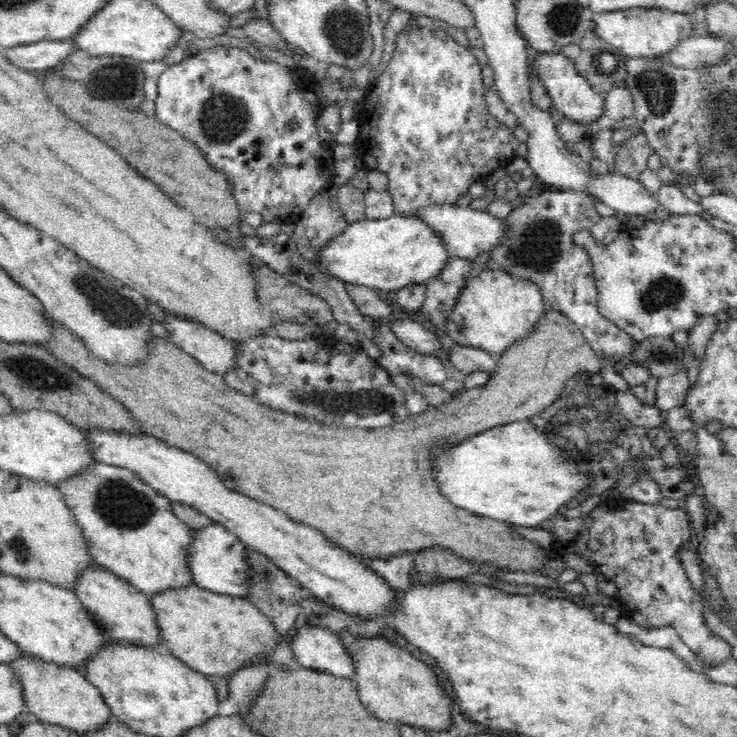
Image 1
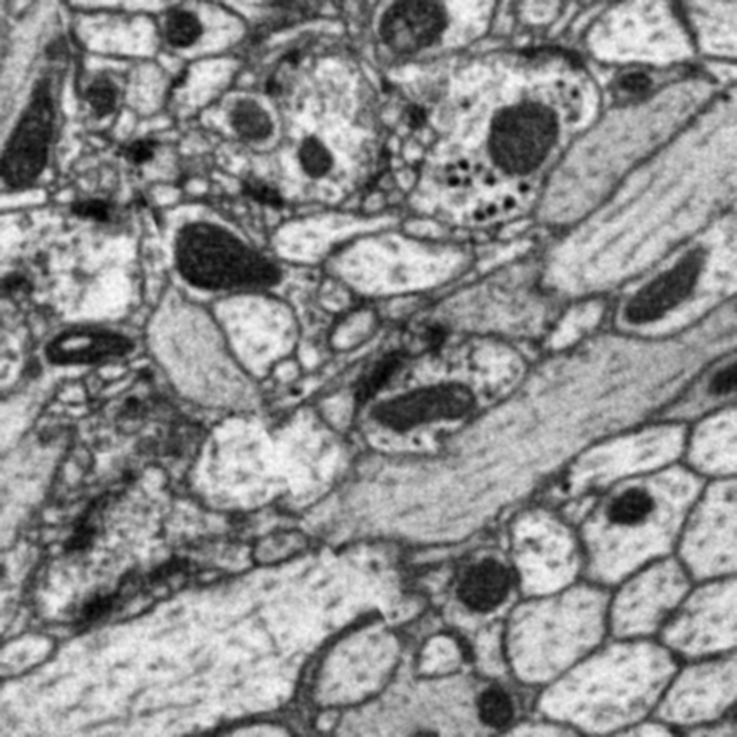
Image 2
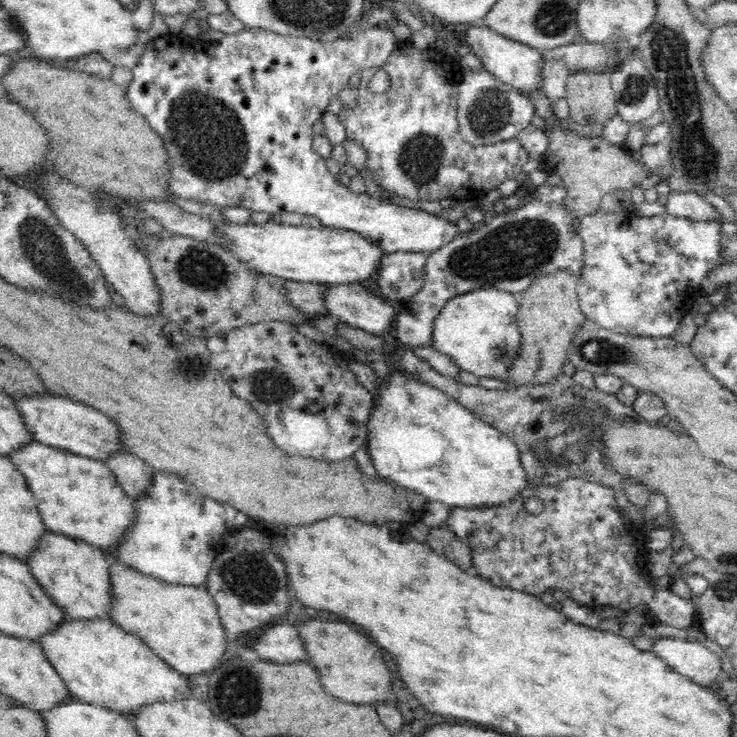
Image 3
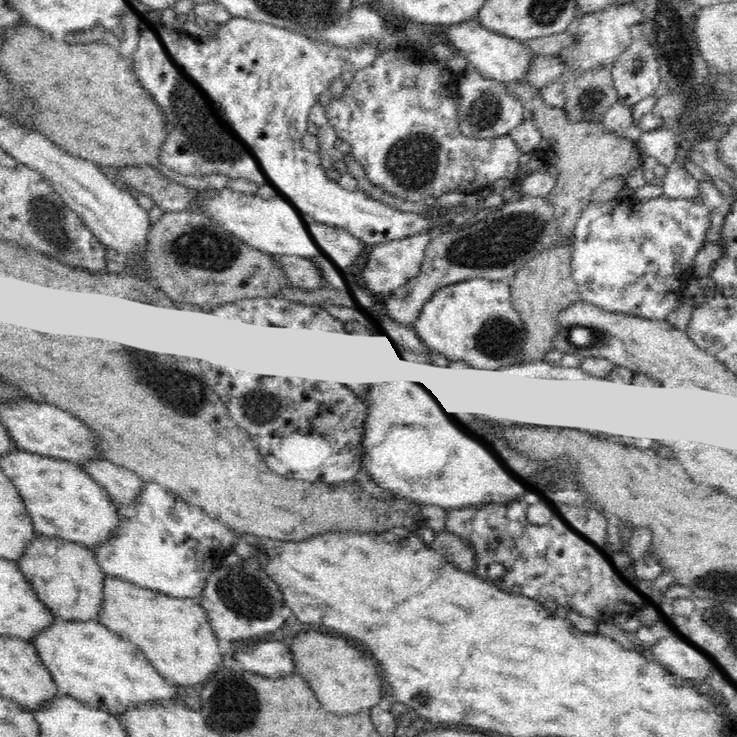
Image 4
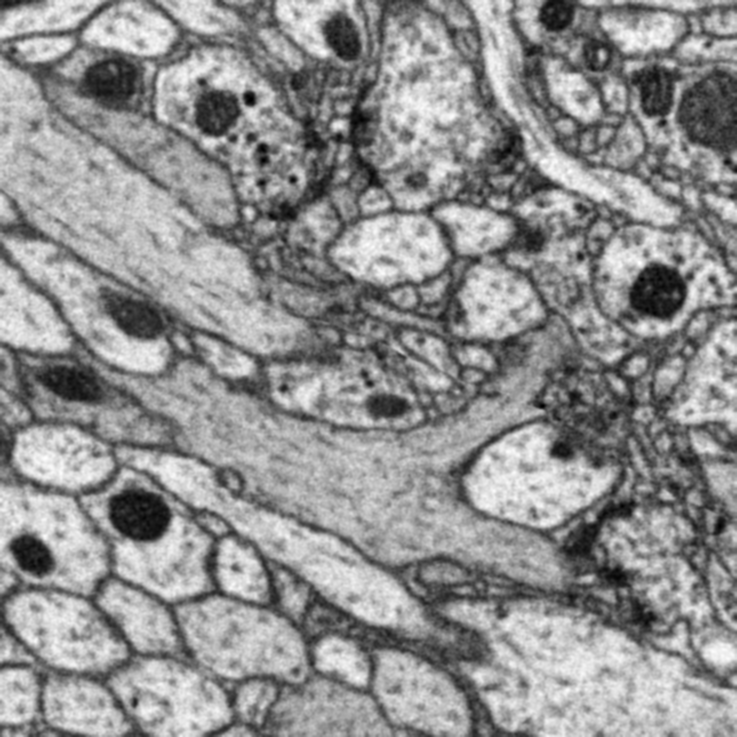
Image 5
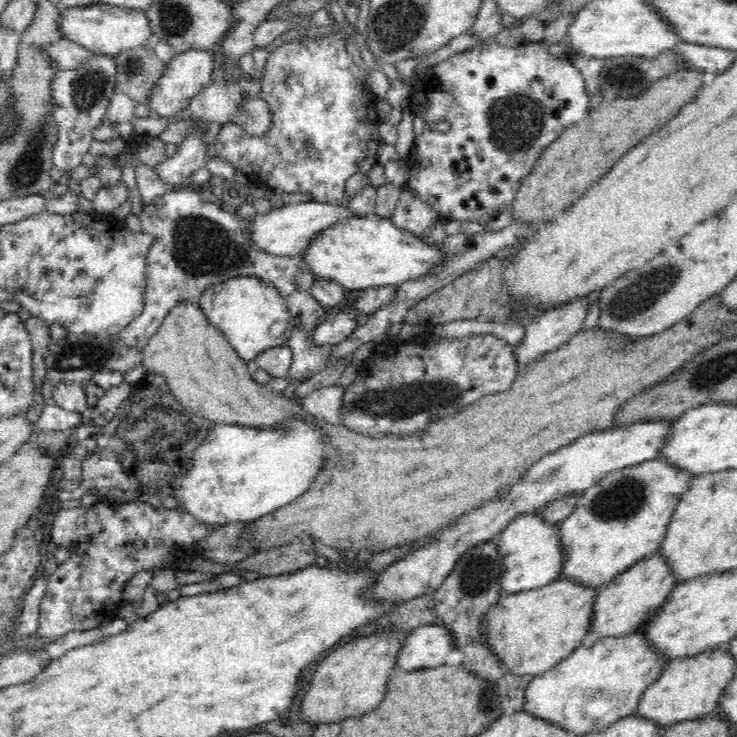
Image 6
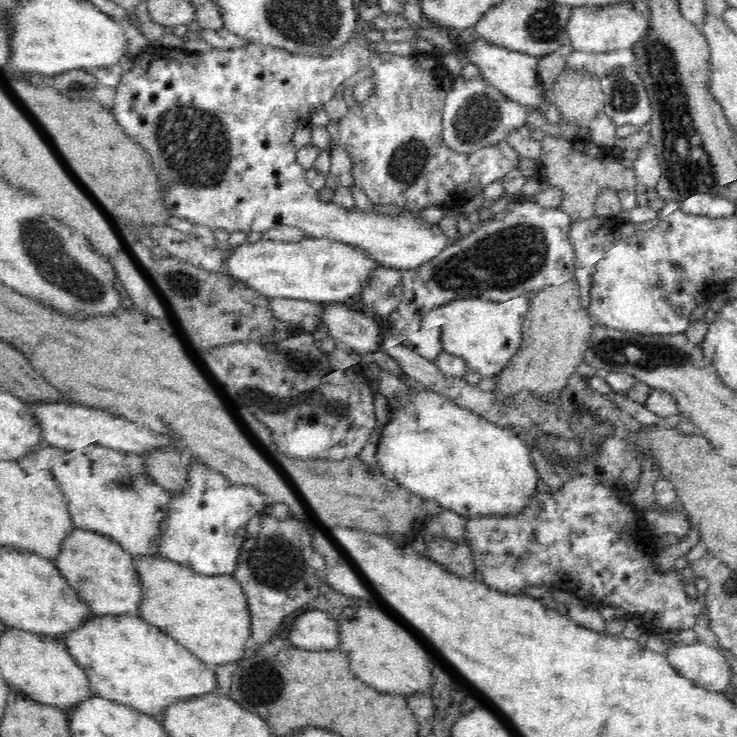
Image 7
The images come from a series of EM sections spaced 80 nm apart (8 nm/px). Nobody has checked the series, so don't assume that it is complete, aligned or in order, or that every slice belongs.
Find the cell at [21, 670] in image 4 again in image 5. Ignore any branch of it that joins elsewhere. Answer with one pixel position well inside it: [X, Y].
[86, 707]

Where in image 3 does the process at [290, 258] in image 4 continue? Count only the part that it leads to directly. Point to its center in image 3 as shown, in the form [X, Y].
[313, 298]

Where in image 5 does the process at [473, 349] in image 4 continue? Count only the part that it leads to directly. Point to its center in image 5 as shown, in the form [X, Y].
[495, 303]

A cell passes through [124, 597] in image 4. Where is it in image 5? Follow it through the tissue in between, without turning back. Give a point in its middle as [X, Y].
[238, 641]

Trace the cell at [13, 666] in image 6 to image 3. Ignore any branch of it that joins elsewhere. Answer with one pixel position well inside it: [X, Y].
[694, 660]

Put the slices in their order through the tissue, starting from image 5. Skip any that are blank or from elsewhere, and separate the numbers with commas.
5, 1, 6, 2, 7, 3, 4

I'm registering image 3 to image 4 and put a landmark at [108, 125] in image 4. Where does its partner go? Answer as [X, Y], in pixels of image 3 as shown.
[99, 150]

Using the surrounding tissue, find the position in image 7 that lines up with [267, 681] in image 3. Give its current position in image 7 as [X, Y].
[287, 669]

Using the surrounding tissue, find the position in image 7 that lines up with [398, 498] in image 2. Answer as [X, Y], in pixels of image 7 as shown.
[341, 494]

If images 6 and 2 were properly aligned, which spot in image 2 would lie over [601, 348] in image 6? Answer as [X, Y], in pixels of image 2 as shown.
[606, 357]

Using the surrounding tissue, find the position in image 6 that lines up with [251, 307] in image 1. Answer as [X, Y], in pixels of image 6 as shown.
[485, 307]

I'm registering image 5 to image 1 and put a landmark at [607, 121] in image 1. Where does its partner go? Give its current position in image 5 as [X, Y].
[598, 117]

